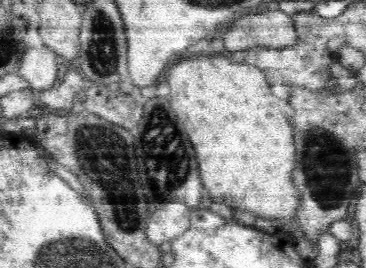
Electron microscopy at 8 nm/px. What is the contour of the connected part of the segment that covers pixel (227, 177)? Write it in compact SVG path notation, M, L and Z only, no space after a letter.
M213 47L204 50L197 54L176 56L169 64L168 70L170 72L168 78L168 85L170 87L170 94L168 96L169 104L173 112L183 125L183 129L190 140L194 150L196 150L196 160L198 160L198 170L200 170L200 180L204 180L203 188L208 192L213 202L222 202L230 208L238 208L242 212L250 212L254 216L262 216L262 218L279 218L283 222L292 222L297 218L297 205L300 204L300 197L298 197L296 186L293 186L292 176L293 170L296 167L296 149L294 143L294 136L292 133L291 122L288 121L287 106L284 100L272 94L271 85L268 84L267 77L264 72L256 68L252 64L242 64L239 61L232 61L231 56L221 48Z

